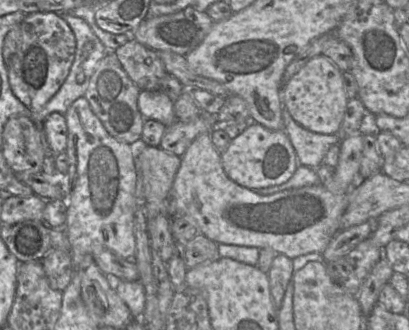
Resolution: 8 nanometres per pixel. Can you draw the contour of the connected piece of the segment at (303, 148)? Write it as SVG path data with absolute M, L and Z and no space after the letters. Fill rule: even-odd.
M280 90L280 104L284 130L287 133L297 155L299 165L317 168L323 164L328 149L340 143L336 134L321 134L299 125L288 112Z

